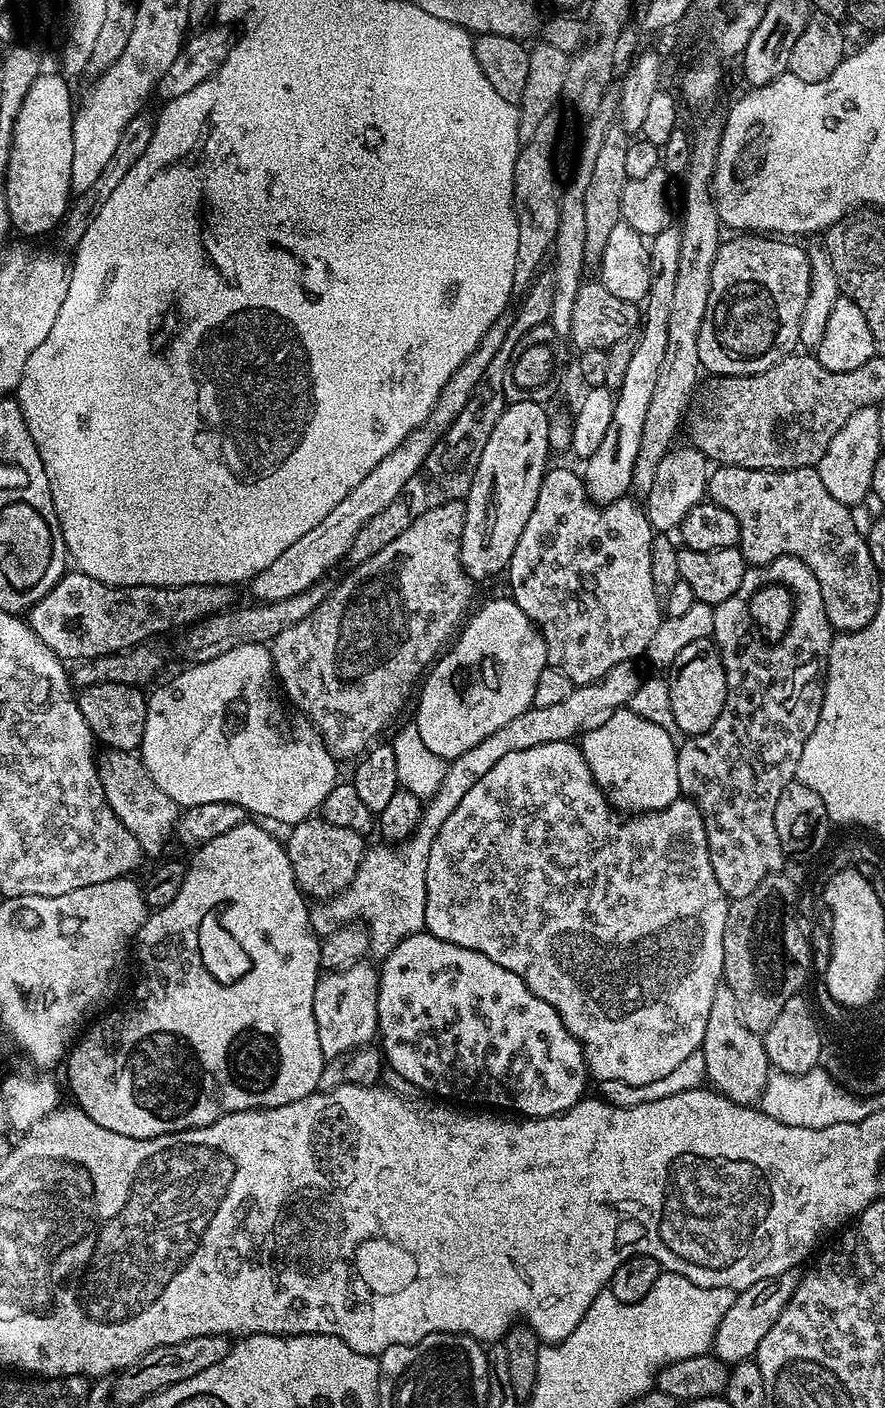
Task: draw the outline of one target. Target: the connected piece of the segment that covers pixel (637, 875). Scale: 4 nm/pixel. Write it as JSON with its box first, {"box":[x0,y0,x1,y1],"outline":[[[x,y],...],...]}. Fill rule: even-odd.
{"box":[424,740,730,1086],"outline":[[[567,740],[530,746],[530,750],[514,750],[514,754],[506,754],[506,758],[494,762],[492,769],[466,790],[466,798],[462,798],[450,818],[442,822],[438,838],[434,838],[430,846],[430,858],[426,862],[424,927],[434,938],[486,954],[490,962],[506,966],[506,970],[518,974],[518,978],[526,982],[535,996],[554,1006],[566,1030],[583,1048],[584,1063],[597,1081],[617,1080],[642,1086],[646,1082],[658,1082],[658,1078],[670,1074],[674,1066],[690,1058],[690,1054],[704,1043],[710,1002],[714,1002],[714,990],[718,990],[724,974],[722,938],[730,901],[722,886],[718,886],[718,878],[714,878],[704,819],[696,804],[681,798],[665,808],[636,814],[633,820],[623,824],[612,817],[612,808],[603,791],[605,789],[594,779],[584,760],[583,751]]]}

